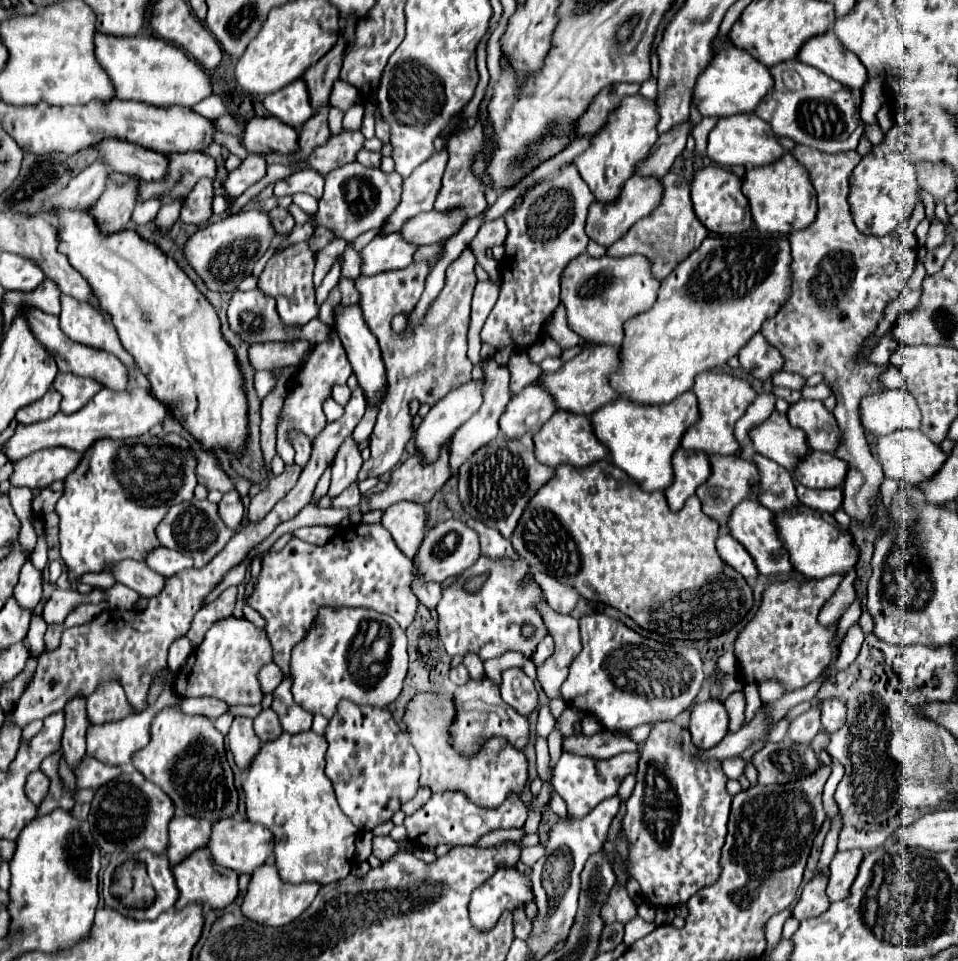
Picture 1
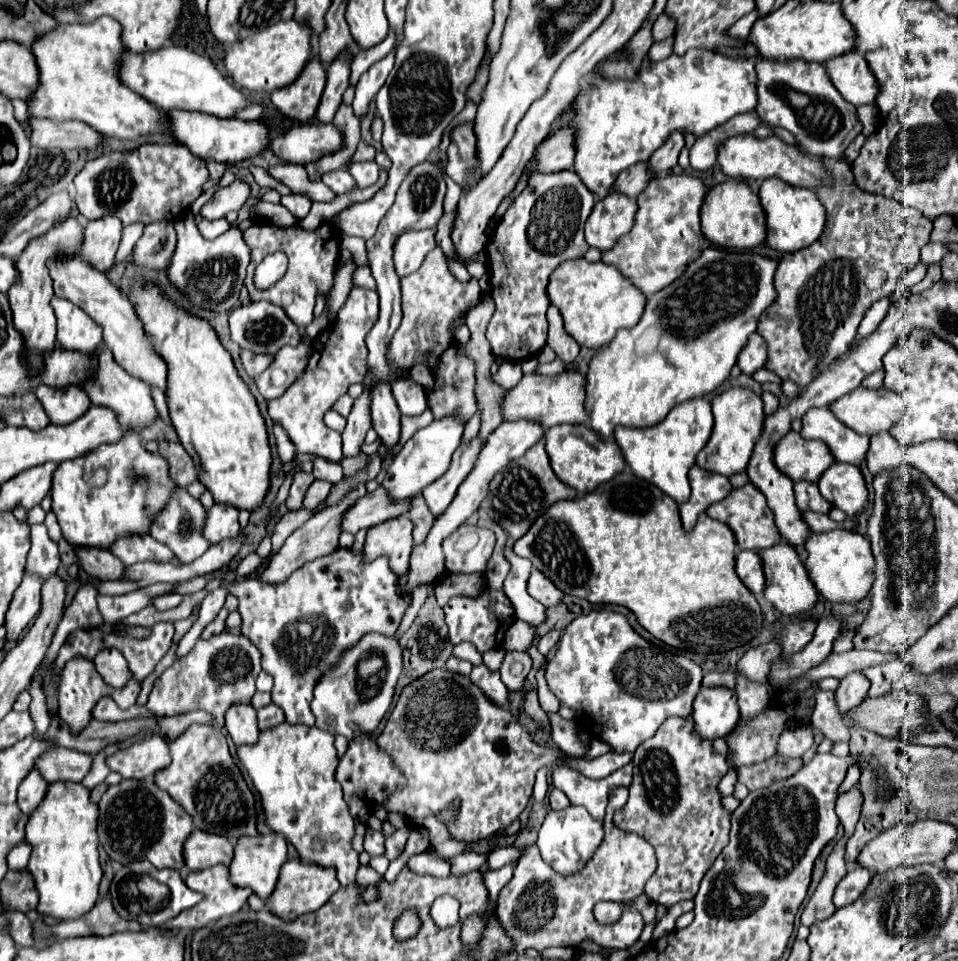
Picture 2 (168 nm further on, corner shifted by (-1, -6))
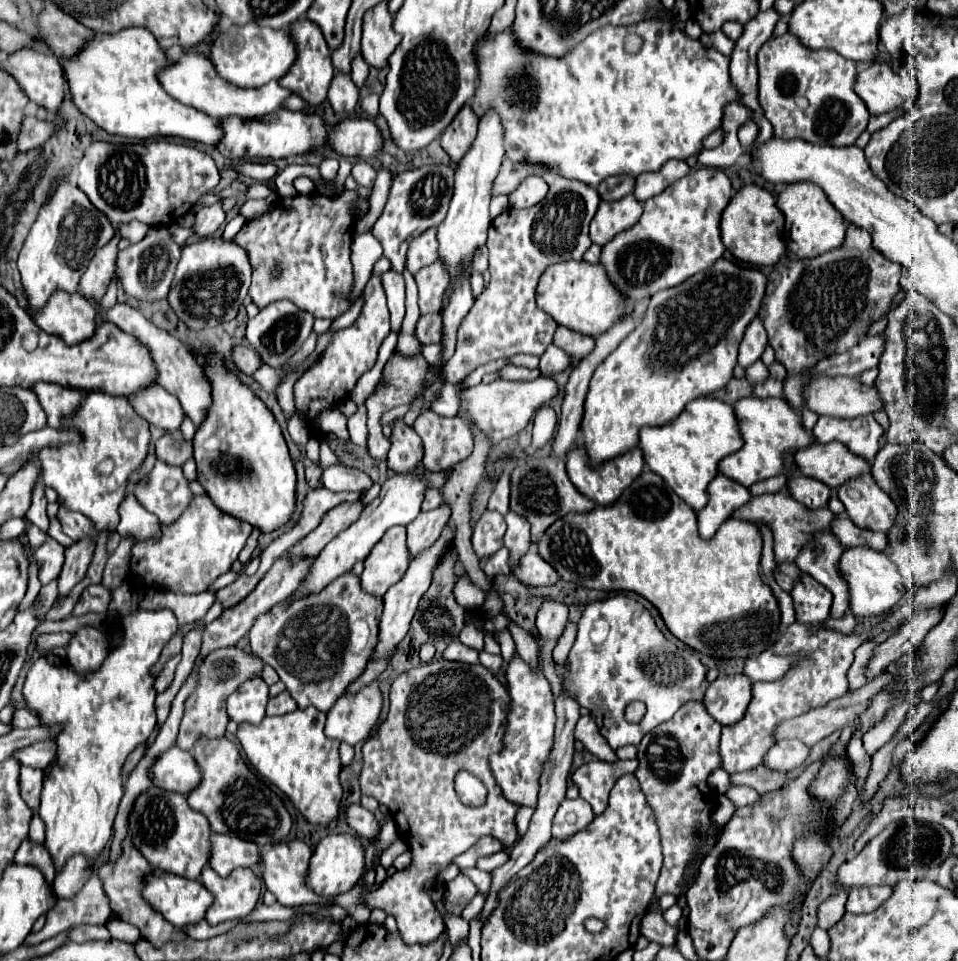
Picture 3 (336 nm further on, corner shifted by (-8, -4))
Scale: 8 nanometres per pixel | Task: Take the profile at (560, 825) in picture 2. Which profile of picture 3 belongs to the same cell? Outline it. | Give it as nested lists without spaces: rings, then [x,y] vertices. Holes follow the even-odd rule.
[[[564,800],[554,816],[554,824],[552,824],[552,836],[566,840],[570,836],[574,836],[580,830],[586,830],[586,826],[594,820],[594,812],[592,806],[582,800]]]

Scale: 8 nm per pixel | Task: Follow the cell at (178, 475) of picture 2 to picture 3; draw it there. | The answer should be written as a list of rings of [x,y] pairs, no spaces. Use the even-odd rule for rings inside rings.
[[[178,430],[168,432],[156,442],[156,456],[170,466],[182,466],[192,456],[192,444]]]

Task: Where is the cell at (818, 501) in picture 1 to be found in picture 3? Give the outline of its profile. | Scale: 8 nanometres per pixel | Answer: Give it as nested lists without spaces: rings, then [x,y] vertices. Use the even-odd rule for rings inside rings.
[[[800,474],[790,478],[788,490],[790,490],[794,500],[798,500],[800,504],[804,504],[810,510],[824,508],[830,500],[830,494],[832,494],[832,490],[826,484],[822,484],[820,480],[806,478],[806,476],[800,476]]]

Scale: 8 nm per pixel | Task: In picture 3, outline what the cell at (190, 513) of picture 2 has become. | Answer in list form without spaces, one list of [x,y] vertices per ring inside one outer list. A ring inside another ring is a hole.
[[[158,460],[146,482],[136,484],[134,496],[150,514],[158,516],[162,526],[168,526],[182,516],[182,510],[190,506],[194,494],[178,466],[168,466]]]

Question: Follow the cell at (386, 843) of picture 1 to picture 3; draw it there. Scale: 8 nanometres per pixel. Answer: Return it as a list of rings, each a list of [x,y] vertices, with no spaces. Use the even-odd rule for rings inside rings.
[[[354,804],[346,810],[346,822],[356,830],[356,834],[364,840],[374,840],[378,830],[380,830],[380,824],[378,820],[374,818],[372,812],[364,810],[362,806]]]

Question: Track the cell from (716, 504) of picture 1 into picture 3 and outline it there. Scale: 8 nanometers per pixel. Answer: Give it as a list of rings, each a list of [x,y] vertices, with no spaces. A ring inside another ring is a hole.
[[[780,490],[780,492],[774,492],[774,494],[762,494],[762,496],[750,498],[750,502],[746,506],[742,506],[742,510],[738,510],[738,514],[734,514],[734,518],[750,520],[756,526],[762,526],[762,524],[770,526],[772,536],[774,536],[774,558],[776,558],[776,562],[794,562],[794,558],[798,556],[798,552],[802,550],[806,540],[812,538],[814,532],[830,528],[834,514],[828,508],[808,510],[800,502],[794,502],[790,498],[790,494],[786,494],[786,490]]]

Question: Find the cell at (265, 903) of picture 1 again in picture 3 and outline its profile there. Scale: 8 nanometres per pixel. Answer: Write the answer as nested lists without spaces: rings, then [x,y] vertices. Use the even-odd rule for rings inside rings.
[[[332,834],[326,836],[316,848],[310,858],[308,874],[306,874],[306,886],[314,888],[314,894],[330,898],[348,892],[358,878],[362,876],[364,870],[364,848],[360,838],[350,836],[350,834]]]

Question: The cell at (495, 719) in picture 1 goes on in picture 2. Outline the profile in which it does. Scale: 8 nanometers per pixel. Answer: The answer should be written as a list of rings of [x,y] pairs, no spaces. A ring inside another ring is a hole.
[[[479,664],[479,666],[473,666],[471,680],[475,684],[479,684],[479,688],[483,688],[483,692],[487,692],[487,698],[495,700],[495,704],[507,702],[507,688],[501,682],[499,672],[493,672],[485,664]]]

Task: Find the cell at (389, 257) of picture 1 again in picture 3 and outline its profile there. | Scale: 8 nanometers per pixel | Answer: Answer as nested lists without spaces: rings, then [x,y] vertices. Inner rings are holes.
[[[436,228],[426,230],[422,236],[414,238],[408,248],[408,264],[406,268],[416,274],[420,268],[432,264],[438,258],[438,240],[436,240]]]

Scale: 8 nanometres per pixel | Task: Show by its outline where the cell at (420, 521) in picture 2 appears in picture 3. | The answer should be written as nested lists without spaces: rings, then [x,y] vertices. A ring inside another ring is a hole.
[[[436,488],[426,490],[426,498],[422,502],[422,508],[436,508],[442,502],[442,494]]]

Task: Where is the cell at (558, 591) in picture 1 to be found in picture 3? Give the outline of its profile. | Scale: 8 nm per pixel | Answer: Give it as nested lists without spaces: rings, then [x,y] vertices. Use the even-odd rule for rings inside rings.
[[[530,550],[518,568],[512,570],[512,574],[526,586],[534,586],[534,588],[540,588],[540,586],[554,586],[560,576],[556,574],[556,570],[546,562],[542,560],[534,550]]]

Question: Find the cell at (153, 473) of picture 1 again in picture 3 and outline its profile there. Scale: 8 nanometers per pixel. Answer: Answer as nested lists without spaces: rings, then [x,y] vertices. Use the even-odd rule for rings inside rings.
[[[88,392],[82,408],[64,424],[64,428],[78,430],[84,436],[84,442],[56,450],[44,448],[38,458],[44,472],[42,482],[56,490],[60,506],[88,516],[98,532],[114,532],[120,522],[118,506],[130,490],[130,474],[134,474],[148,456],[148,422],[132,410],[126,398]]]

